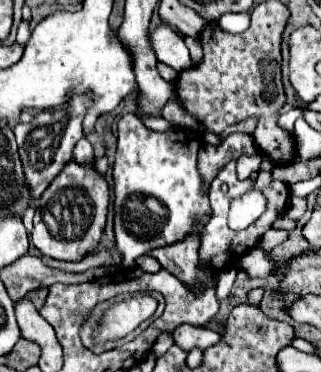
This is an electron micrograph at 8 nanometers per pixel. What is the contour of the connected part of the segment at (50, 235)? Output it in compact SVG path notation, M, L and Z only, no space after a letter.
M72 158L38 200L34 214L32 244L42 252L42 256L54 260L82 260L100 242L100 236L106 226L108 204L110 186L104 180L104 176L96 172L94 160L80 164Z

